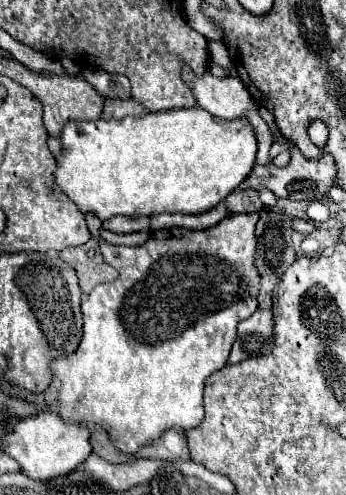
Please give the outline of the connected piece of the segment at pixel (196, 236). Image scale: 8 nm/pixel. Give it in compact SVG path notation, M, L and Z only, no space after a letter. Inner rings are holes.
M236 213L236 215L224 217L218 225L204 229L204 231L182 229L182 227L152 231L150 239L140 247L124 247L124 245L112 245L112 243L100 245L104 261L118 271L118 277L112 283L96 285L92 289L92 293L82 299L82 319L84 319L82 341L72 355L52 361L54 377L60 381L58 403L60 403L60 417L64 421L84 423L92 431L96 429L96 425L104 425L104 429L110 433L116 447L124 453L136 453L142 445L158 439L166 429L184 429L186 431L186 429L198 427L202 423L202 419L204 419L204 407L202 407L204 381L208 375L212 375L214 371L218 371L226 365L232 343L236 339L236 325L242 319L248 319L258 309L256 297L260 291L260 275L256 271L256 257L254 257L256 247L258 247L258 239L254 235L256 221L258 221L258 213Z

